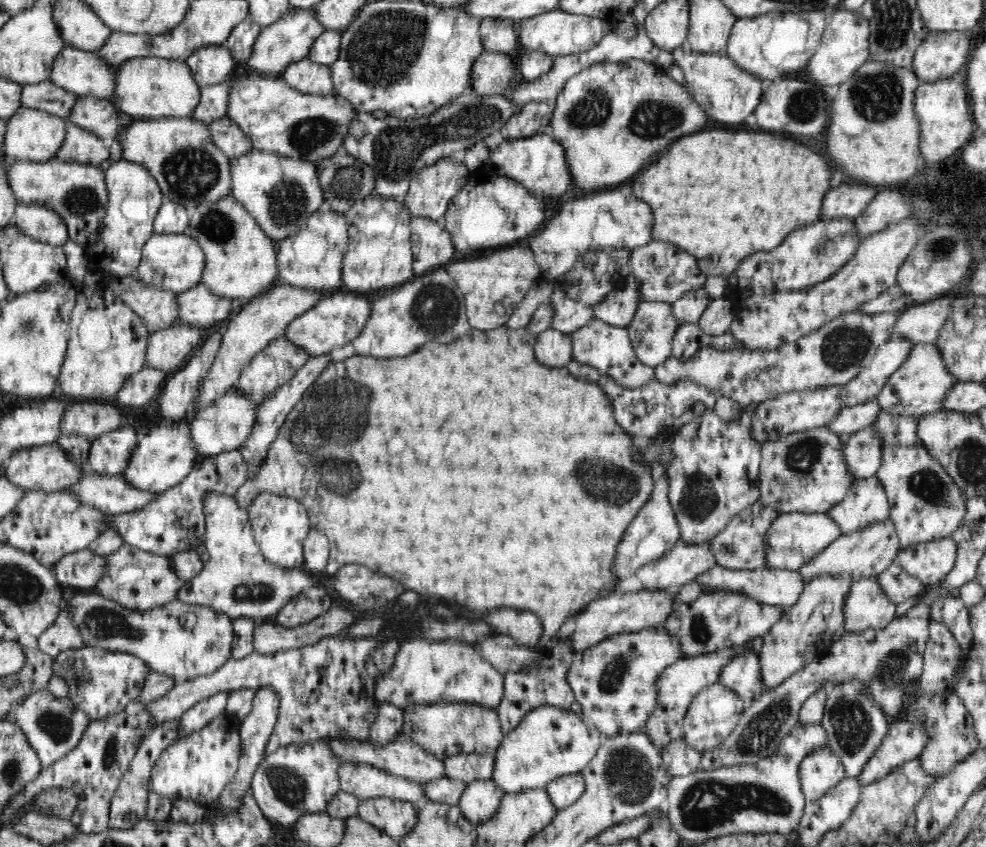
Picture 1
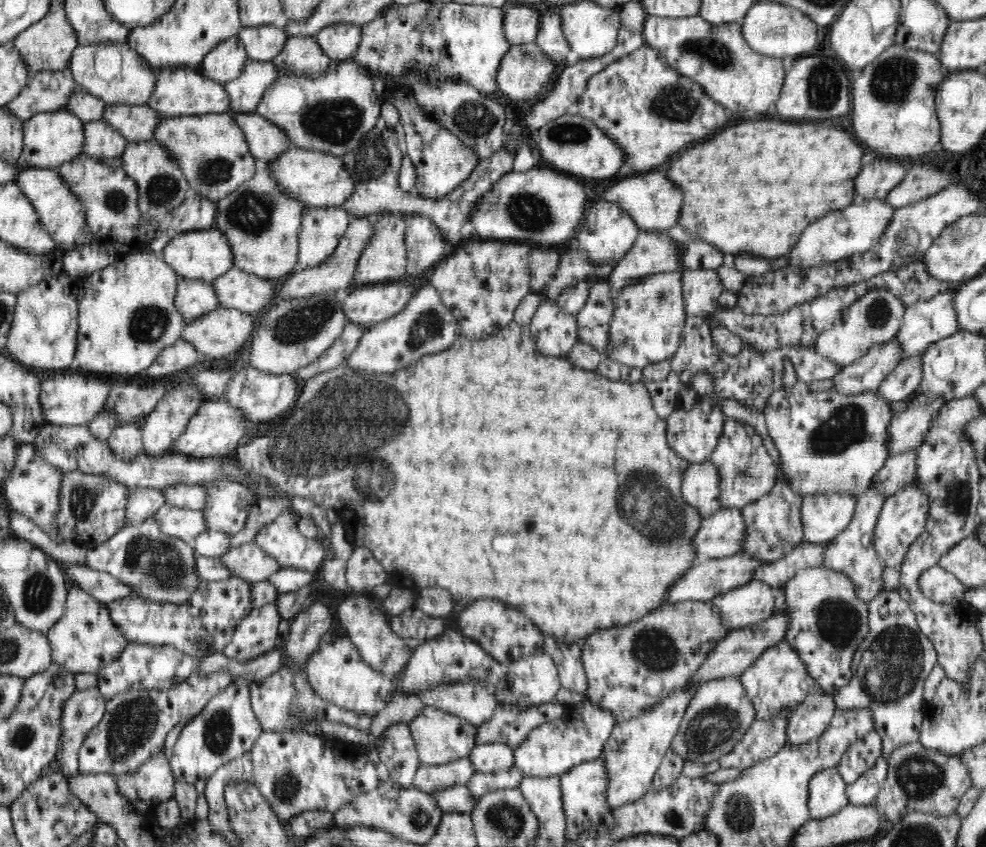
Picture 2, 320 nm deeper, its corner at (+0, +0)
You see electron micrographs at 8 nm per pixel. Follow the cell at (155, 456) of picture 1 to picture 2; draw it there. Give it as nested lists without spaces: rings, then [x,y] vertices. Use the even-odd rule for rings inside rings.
[[[209,400],[200,407],[200,410],[188,420],[184,432],[172,442],[171,451],[181,456],[194,459],[208,459],[212,457],[228,456],[228,454],[238,448],[238,445],[249,439],[248,427],[244,413],[236,407],[222,400]]]

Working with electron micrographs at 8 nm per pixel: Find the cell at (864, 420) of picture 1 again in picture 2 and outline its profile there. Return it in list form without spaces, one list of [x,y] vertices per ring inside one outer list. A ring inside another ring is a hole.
[[[921,354],[902,360],[877,388],[884,402],[895,403],[908,398],[920,387]]]

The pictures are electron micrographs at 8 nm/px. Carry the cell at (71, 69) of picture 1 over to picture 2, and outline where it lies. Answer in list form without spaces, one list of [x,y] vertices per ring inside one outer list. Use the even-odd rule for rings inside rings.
[[[100,43],[78,46],[69,64],[70,75],[78,88],[96,96],[106,105],[146,106],[153,94],[157,70],[125,43]]]

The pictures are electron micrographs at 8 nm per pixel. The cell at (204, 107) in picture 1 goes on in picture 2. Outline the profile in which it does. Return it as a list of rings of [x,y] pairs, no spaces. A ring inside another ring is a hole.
[[[252,61],[245,65],[242,75],[222,85],[231,99],[229,113],[253,113],[265,90],[277,78],[277,68],[270,62]]]

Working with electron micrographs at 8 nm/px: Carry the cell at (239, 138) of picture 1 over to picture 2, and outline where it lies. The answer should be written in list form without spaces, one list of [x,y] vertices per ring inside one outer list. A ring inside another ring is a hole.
[[[255,112],[234,114],[234,120],[248,141],[248,152],[259,163],[272,161],[291,146],[284,129],[273,126]]]

